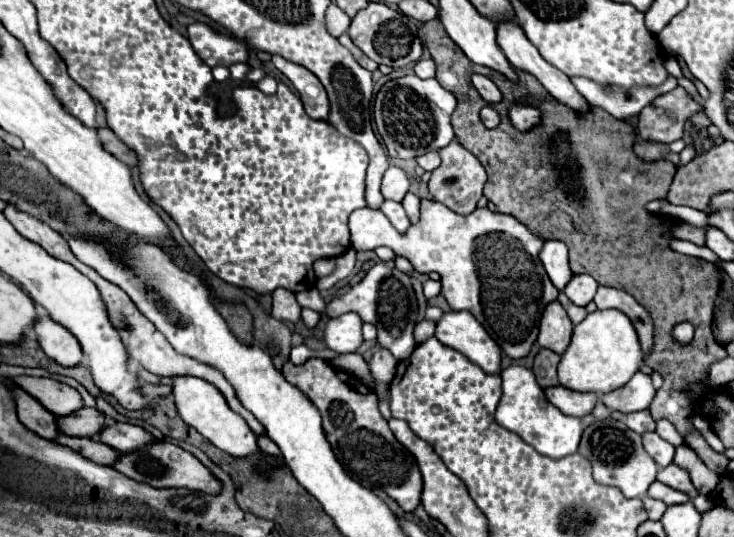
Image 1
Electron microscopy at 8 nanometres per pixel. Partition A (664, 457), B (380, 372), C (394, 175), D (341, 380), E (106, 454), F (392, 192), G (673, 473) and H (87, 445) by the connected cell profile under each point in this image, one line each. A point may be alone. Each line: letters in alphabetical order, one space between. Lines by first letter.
A
B
C F
D
E H
G

